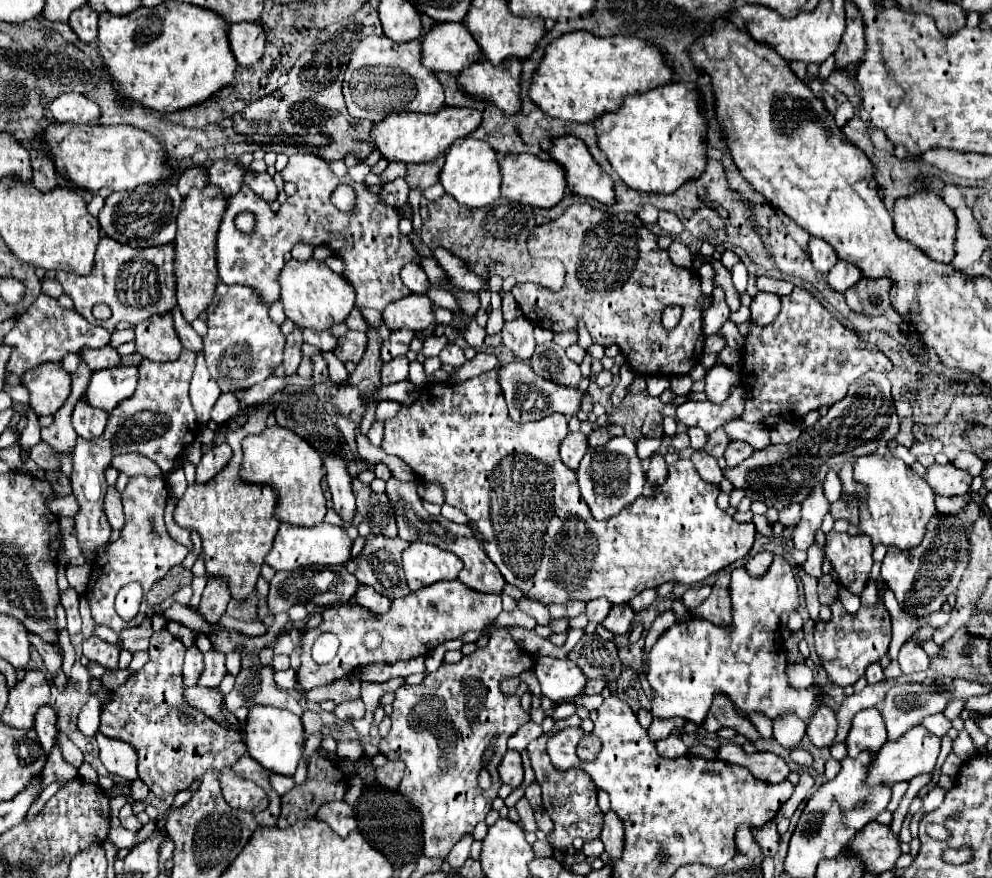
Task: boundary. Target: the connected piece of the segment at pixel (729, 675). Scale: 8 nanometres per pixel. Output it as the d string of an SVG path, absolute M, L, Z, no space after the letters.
M775 556L773 564L761 578L753 578L745 568L735 568L731 572L731 602L733 602L733 626L717 628L709 620L703 618L687 618L671 626L665 634L657 638L653 648L643 648L643 662L647 664L645 678L653 688L651 696L651 714L657 718L685 718L693 724L703 724L705 716L711 708L715 696L727 696L735 708L745 714L763 712L769 718L777 718L783 712L795 712L801 720L809 720L813 716L813 708L817 702L815 686L805 690L795 690L787 684L787 656L781 640L779 624L783 612L795 612L799 608L797 582L791 564L783 556Z

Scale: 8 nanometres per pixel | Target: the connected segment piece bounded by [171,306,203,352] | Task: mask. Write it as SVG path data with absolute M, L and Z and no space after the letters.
M177 306L171 310L171 316L173 316L173 326L175 326L175 330L177 330L177 336L179 336L181 344L183 344L183 348L193 350L193 352L201 352L201 348L203 348L201 338L199 338L197 332L191 328L191 324L183 320L183 316L181 316L181 312L179 312Z

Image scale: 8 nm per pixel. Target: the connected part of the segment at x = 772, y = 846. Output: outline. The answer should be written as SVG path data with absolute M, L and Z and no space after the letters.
M769 822L769 826L761 826L761 830L753 830L753 838L757 838L757 844L761 846L761 854L765 854L763 860L773 858L779 850L779 832L775 822Z

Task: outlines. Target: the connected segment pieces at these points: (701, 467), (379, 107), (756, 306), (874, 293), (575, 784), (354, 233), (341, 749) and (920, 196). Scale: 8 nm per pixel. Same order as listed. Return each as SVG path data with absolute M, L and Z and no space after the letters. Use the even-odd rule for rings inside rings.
M697 450L697 452L693 452L691 460L697 466L697 470L705 482L719 484L723 480L723 470L717 466L717 460L713 456L705 454L703 450Z
M367 36L355 48L343 78L343 96L353 118L381 122L393 112L437 112L445 94L435 74L421 64L421 44L397 44L385 36Z
M759 292L753 302L751 302L751 320L759 326L767 326L775 320L775 316L779 314L781 308L781 300L777 294L767 294L767 292Z
M863 278L845 292L845 298L851 310L865 312L869 316L879 316L891 306L889 300L891 288L893 288L891 278L877 278L877 280Z
M555 730L549 732L549 734L543 734L539 740L531 742L531 744L529 744L529 754L531 754L531 766L533 766L533 770L535 770L535 780L537 780L537 784L541 786L542 807L547 811L547 814L551 816L551 820L553 820L553 824L555 824L553 832L549 834L549 842L551 842L551 846L555 846L555 848L559 848L559 850L567 850L567 846L571 846L575 838L583 838L585 842L591 840L591 838L599 838L601 828L603 828L603 812L601 812L599 806L597 806L597 786L595 786L595 782L591 780L589 774L581 772L581 768L555 770L555 768L551 766L551 760L549 760L547 750L545 750L545 742L547 742L553 734L555 734Z
M293 154L281 176L285 182L297 184L297 192L295 196L287 198L279 212L273 212L269 204L263 198L257 198L245 184L241 184L237 194L227 198L227 210L217 234L217 268L223 284L255 288L261 300L271 306L279 300L277 276L281 272L281 256L291 252L297 242L307 242L311 246L327 244L333 254L343 260L343 276L355 288L357 306L375 308L381 312L387 304L409 294L407 286L399 278L399 272L407 262L417 262L417 250L409 236L399 232L401 216L393 206L381 204L379 196L367 190L367 184L357 184L351 180L351 176L335 176L331 168L315 154ZM339 184L349 184L355 190L355 208L351 212L337 210L329 200ZM245 210L255 212L257 216L257 228L251 234L239 232L233 224L233 218Z
M344 740L337 742L337 755L341 759L357 761L361 759L363 746L358 740Z
M923 190L923 192L909 196L909 198L899 198L895 202L893 222L895 222L895 232L903 240L915 244L933 260L939 260L939 262L945 262L945 264L949 264L953 260L957 218L955 218L955 212L933 190Z

